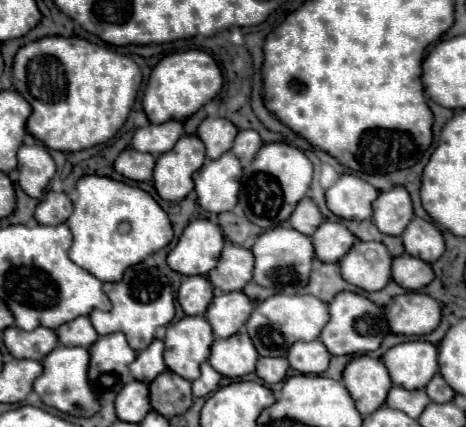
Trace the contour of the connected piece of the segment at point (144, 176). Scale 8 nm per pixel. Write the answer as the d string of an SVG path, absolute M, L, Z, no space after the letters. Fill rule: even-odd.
M134 148L120 152L120 156L114 162L114 168L118 174L126 176L128 180L136 180L136 182L152 180L154 166L156 166L156 158L152 154L136 152Z

